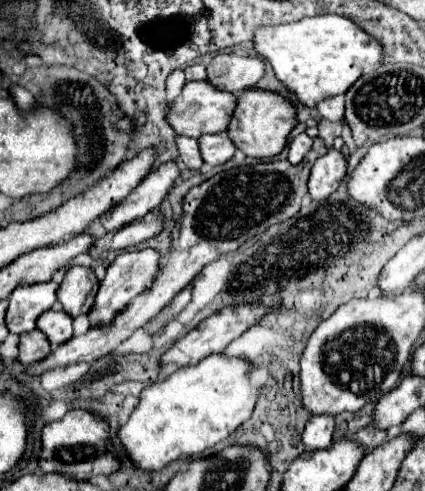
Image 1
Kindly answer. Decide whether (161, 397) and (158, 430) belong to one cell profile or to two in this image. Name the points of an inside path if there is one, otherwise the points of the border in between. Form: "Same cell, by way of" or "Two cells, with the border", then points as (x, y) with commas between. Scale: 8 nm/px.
Same cell, by way of (150, 414)

